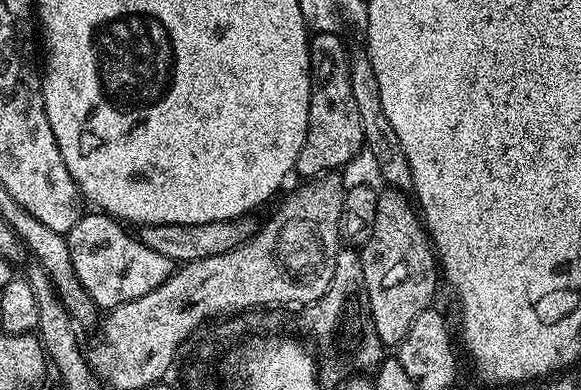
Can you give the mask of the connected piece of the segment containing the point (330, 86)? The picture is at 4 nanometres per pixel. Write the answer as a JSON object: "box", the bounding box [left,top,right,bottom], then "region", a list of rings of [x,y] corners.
{"box":[295,32,364,177],"region":[[[318,32],[311,36],[308,45],[308,56],[312,66],[312,96],[310,97],[310,113],[308,114],[308,132],[302,145],[302,153],[298,153],[295,174],[300,177],[319,177],[325,173],[337,172],[347,165],[364,147],[362,133],[362,117],[358,117],[358,105],[354,101],[354,93],[350,89],[350,51],[344,48],[337,32]]]}

